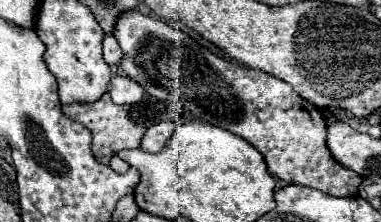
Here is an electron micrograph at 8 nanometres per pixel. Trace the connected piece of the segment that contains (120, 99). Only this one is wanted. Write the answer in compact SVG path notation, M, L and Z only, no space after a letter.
M115 76L111 78L109 94L115 104L135 104L143 98L143 88L129 76Z

